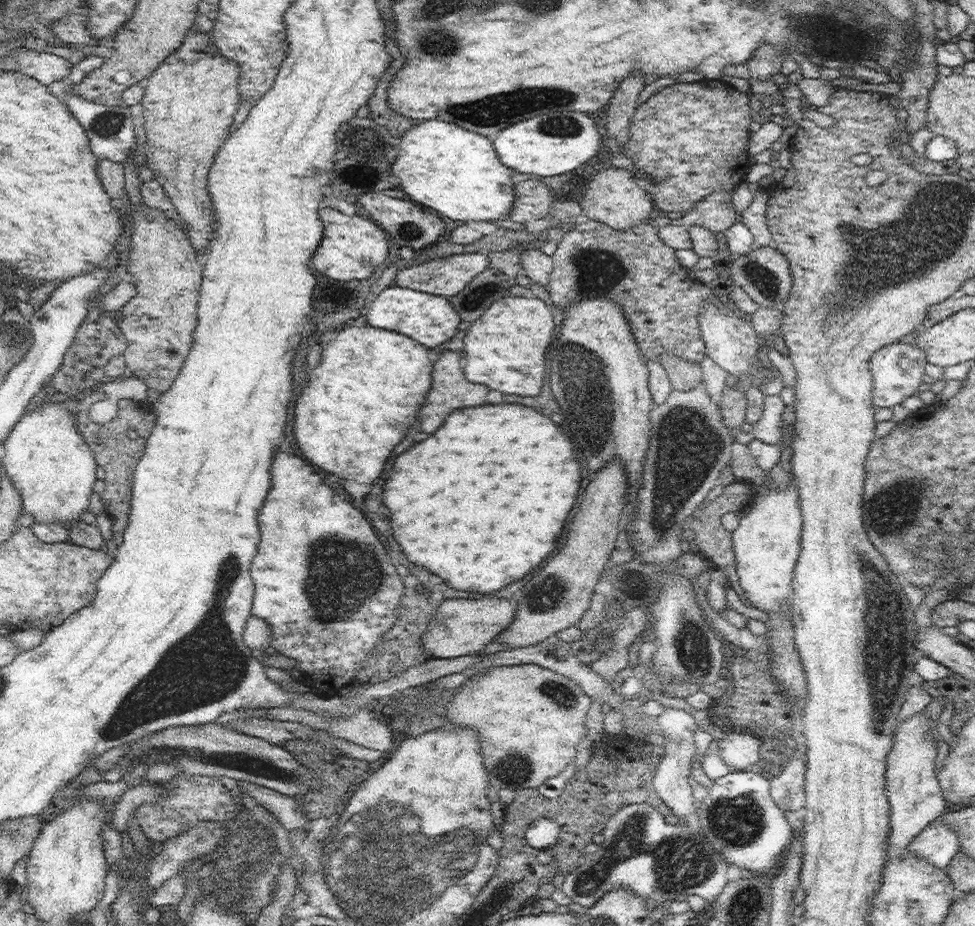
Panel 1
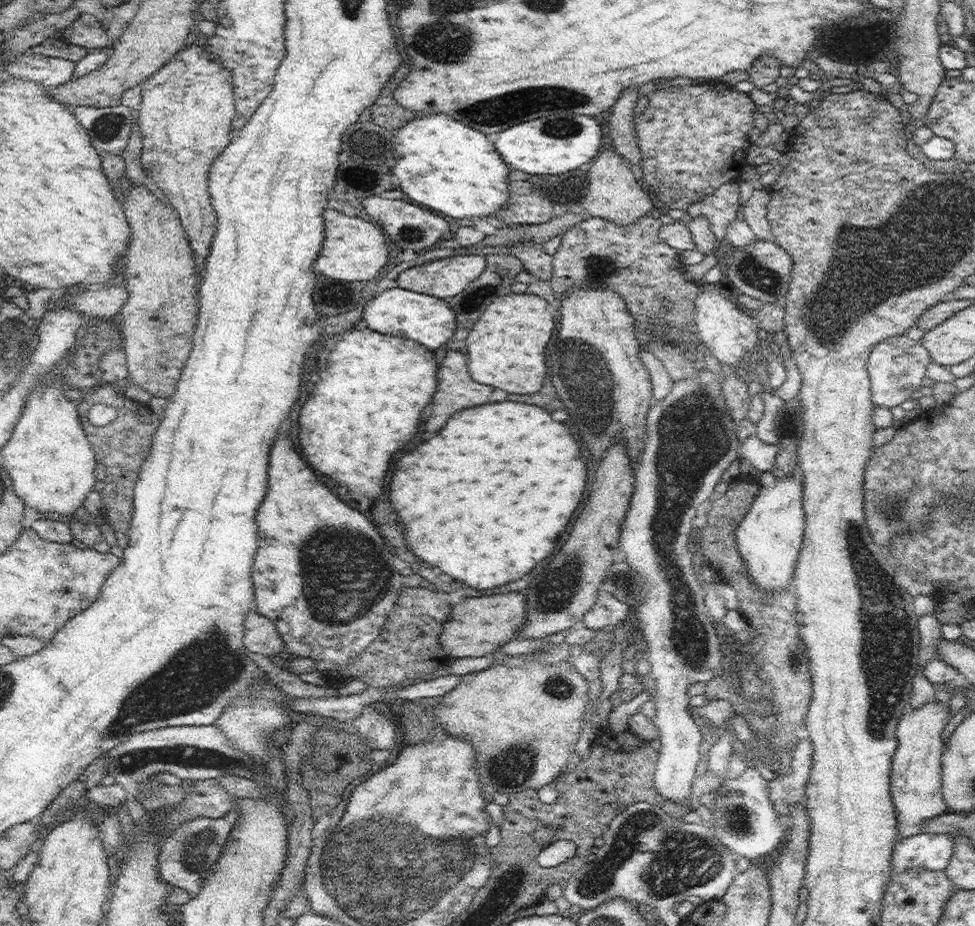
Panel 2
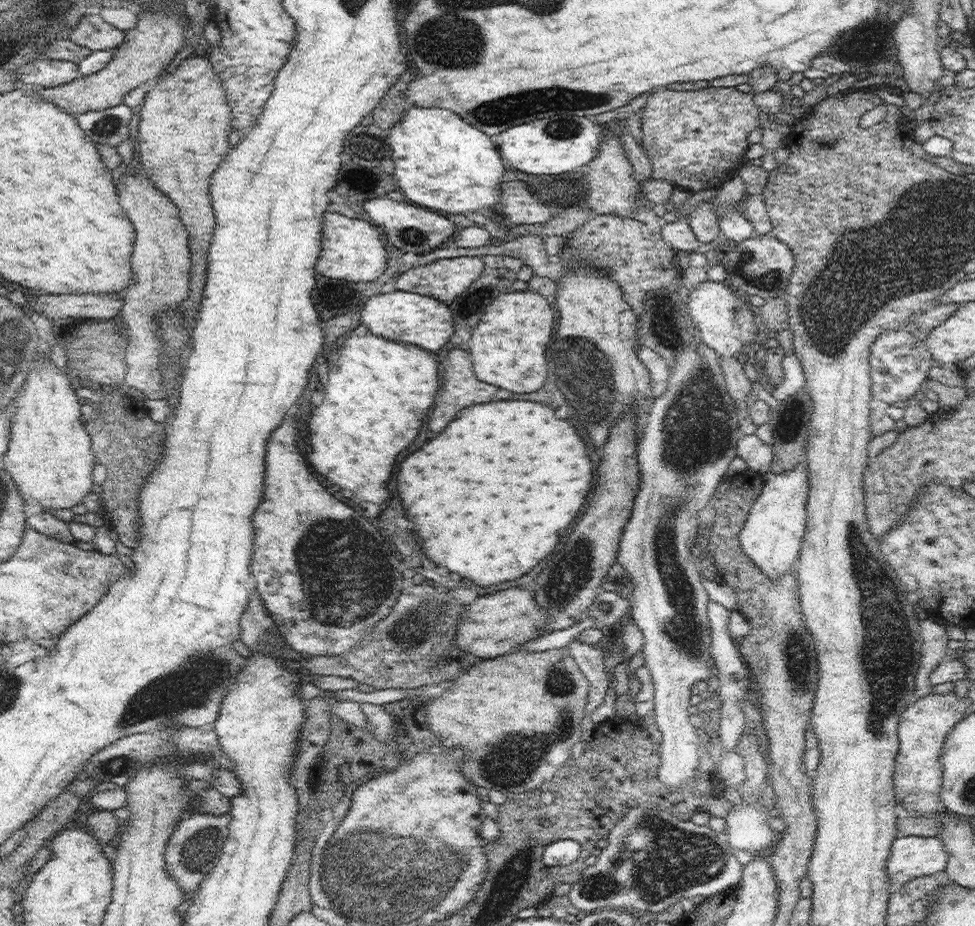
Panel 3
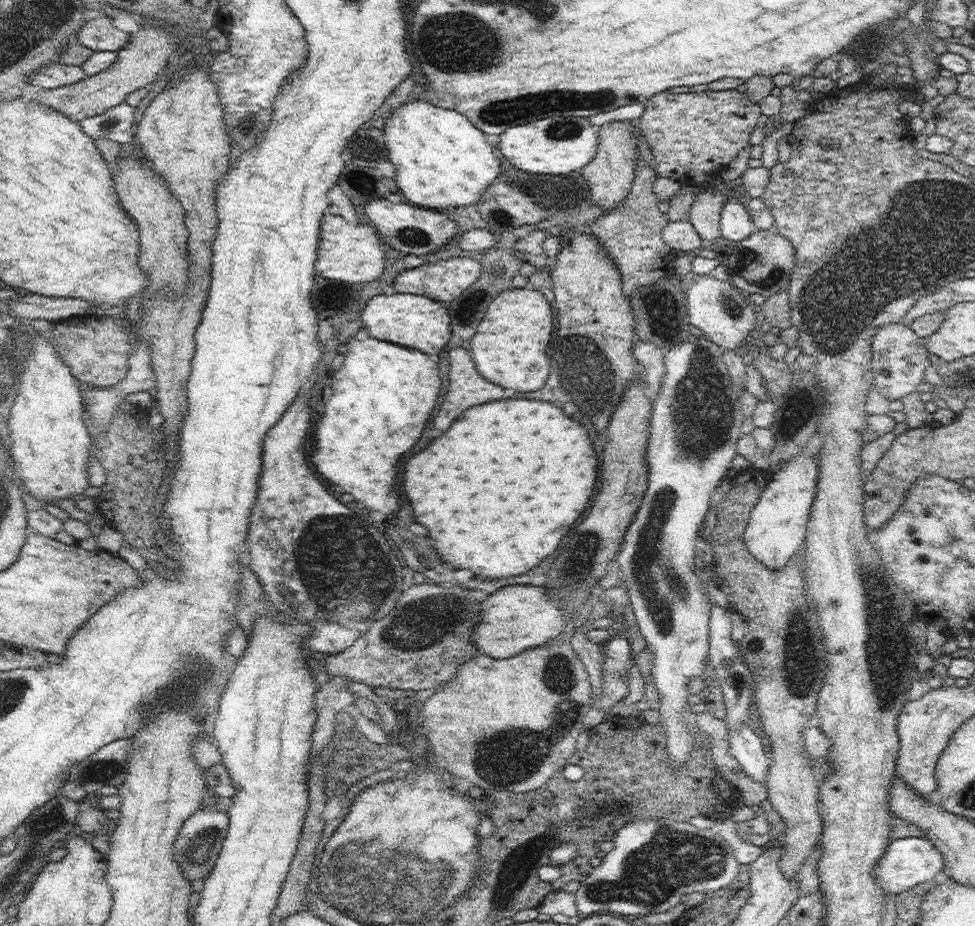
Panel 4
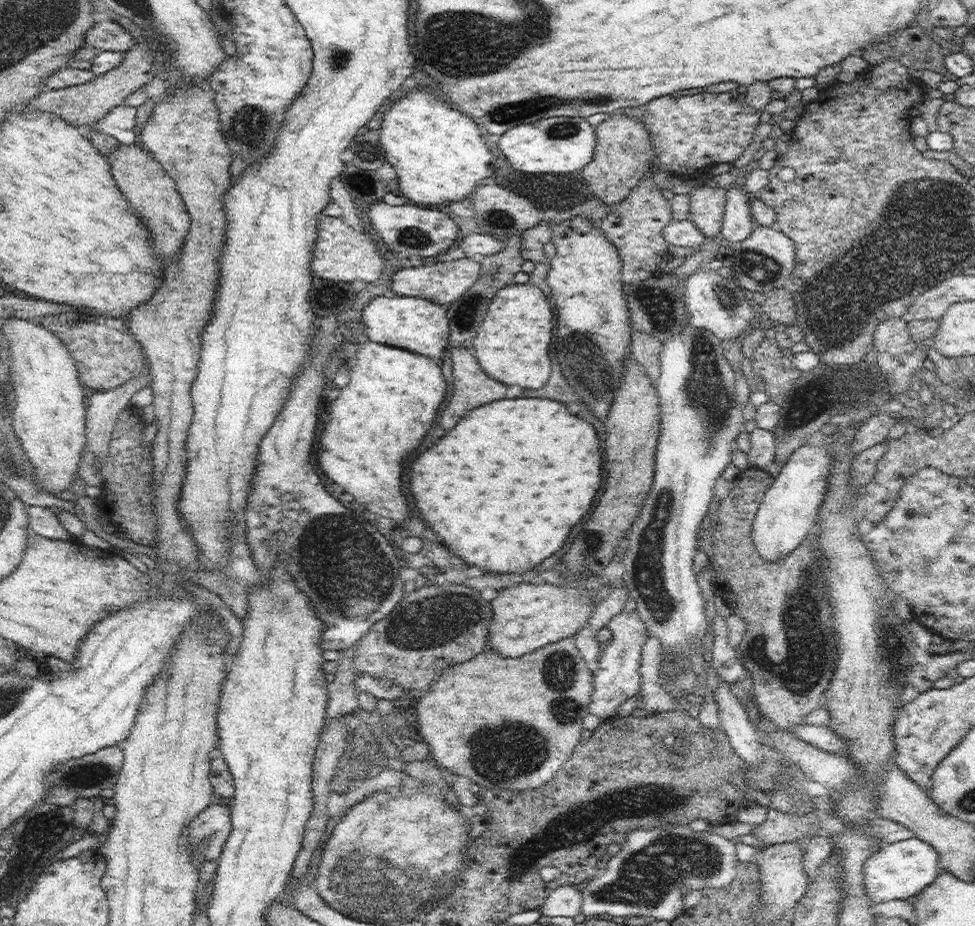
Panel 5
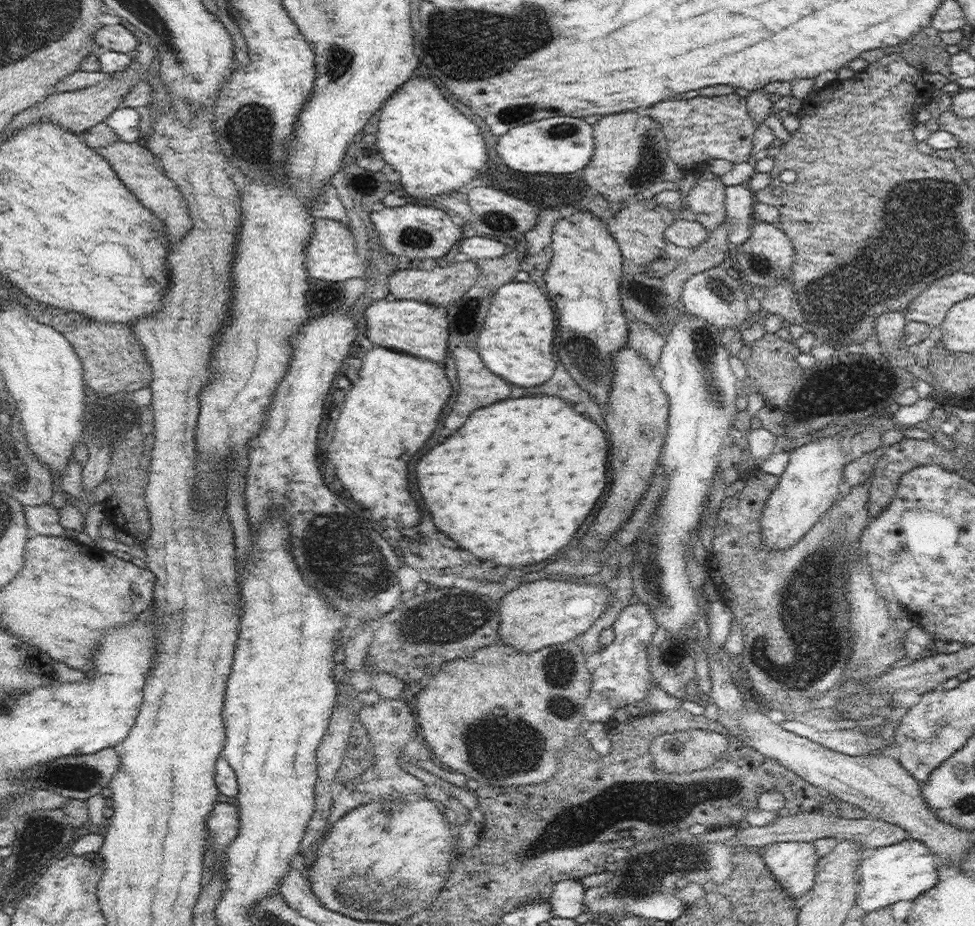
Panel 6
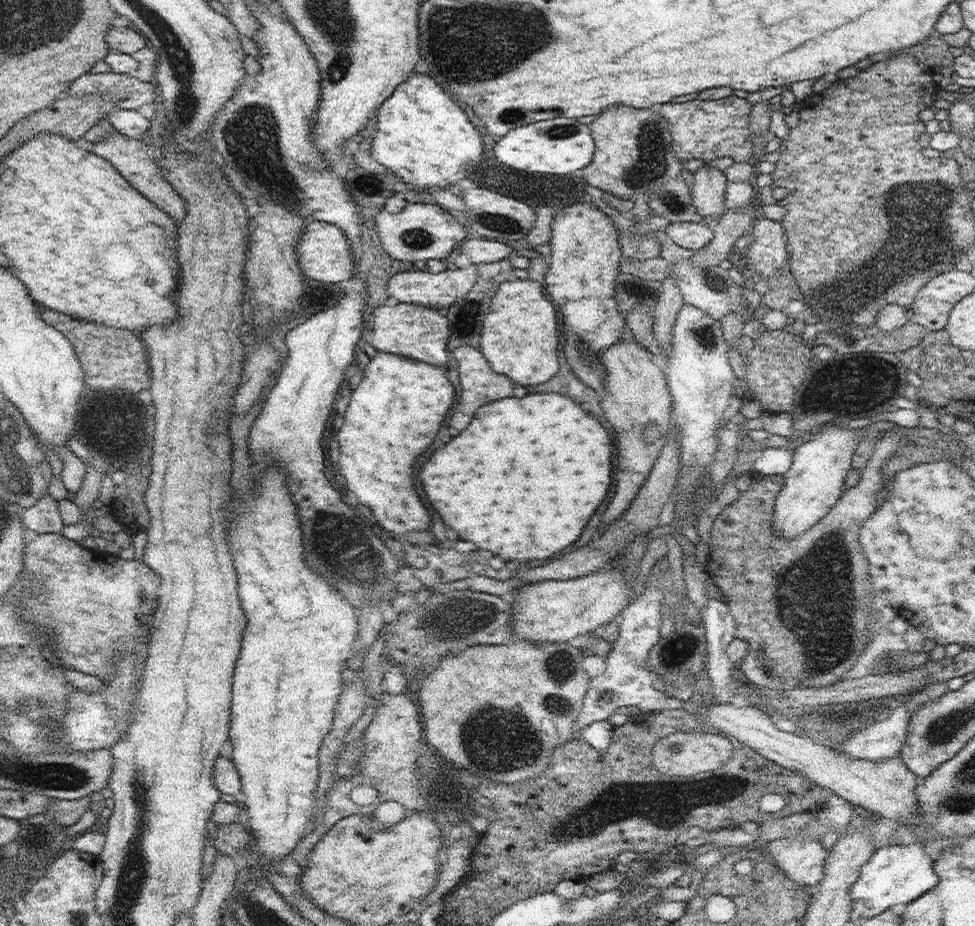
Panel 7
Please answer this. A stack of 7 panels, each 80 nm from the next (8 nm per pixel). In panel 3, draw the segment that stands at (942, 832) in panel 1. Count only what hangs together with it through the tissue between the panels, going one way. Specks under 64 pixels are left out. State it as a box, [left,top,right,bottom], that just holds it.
[887,836,948,887]

